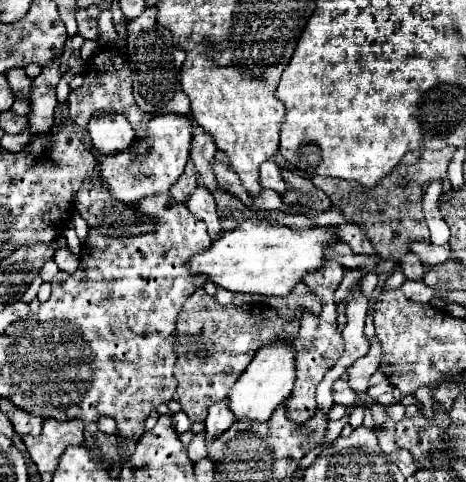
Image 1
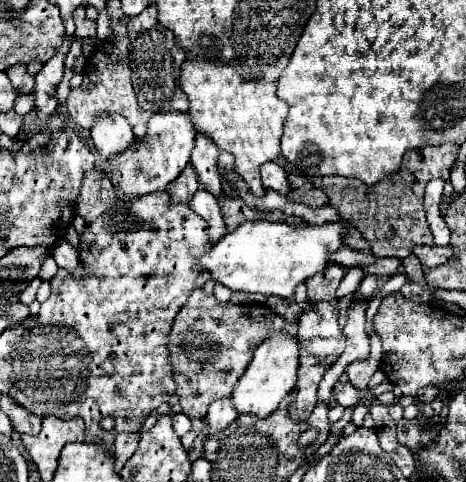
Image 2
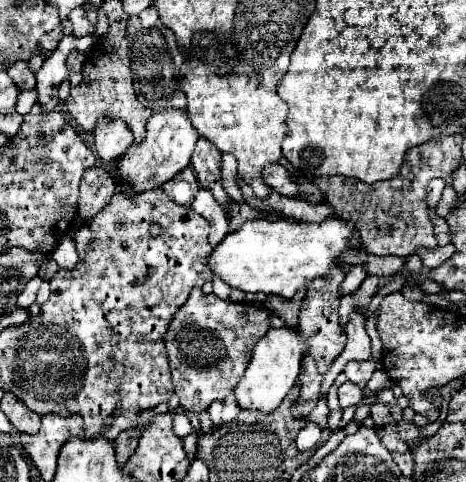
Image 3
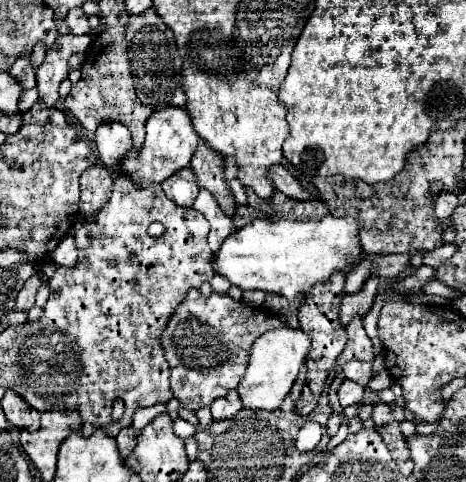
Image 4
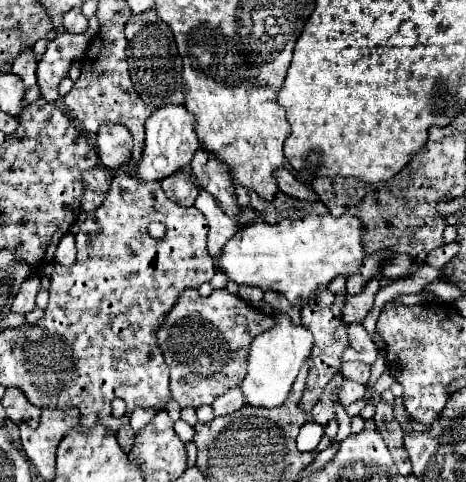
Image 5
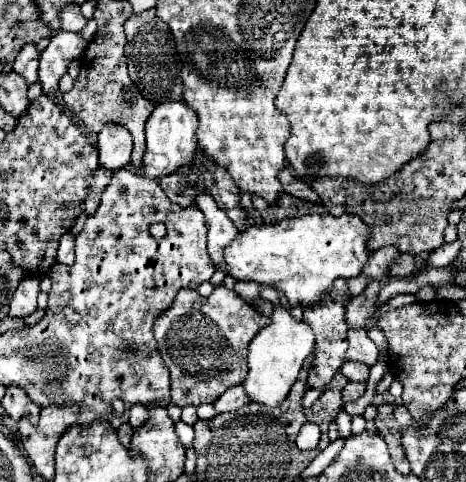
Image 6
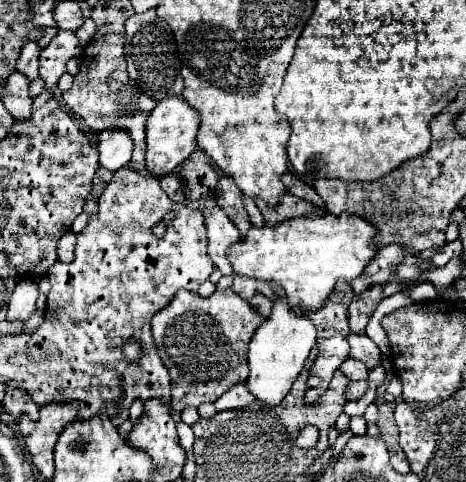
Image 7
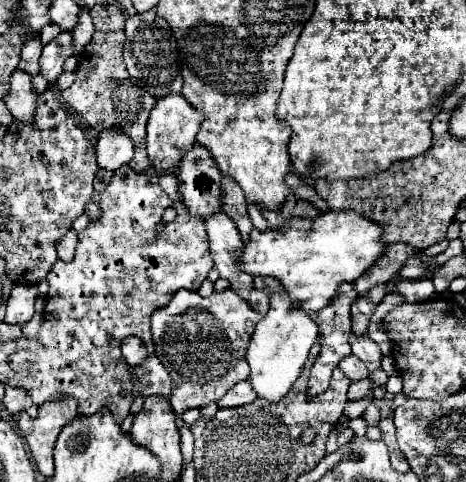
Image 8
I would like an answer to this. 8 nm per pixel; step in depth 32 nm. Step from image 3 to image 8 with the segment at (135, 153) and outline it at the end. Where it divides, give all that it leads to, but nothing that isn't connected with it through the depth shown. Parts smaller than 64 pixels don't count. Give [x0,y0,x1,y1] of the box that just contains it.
[146,94,202,172]

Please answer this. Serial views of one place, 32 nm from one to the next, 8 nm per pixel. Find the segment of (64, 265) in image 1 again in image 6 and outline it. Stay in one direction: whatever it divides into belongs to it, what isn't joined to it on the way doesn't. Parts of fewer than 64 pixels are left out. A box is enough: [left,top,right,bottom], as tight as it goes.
[56,232,74,264]

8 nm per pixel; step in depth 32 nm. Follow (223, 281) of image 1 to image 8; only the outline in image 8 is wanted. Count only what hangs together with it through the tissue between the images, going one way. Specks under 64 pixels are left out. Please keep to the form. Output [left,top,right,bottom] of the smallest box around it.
[236,212,384,314]

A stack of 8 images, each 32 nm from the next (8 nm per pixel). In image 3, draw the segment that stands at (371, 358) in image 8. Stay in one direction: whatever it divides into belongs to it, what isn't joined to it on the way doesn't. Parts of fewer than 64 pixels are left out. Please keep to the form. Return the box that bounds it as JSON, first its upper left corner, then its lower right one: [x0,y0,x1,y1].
[320,310,370,398]

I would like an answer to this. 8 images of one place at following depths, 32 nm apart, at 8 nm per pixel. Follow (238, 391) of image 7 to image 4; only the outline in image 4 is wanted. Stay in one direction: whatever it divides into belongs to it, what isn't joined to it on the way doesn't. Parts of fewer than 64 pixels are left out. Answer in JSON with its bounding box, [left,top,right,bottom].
[210,390,242,420]

